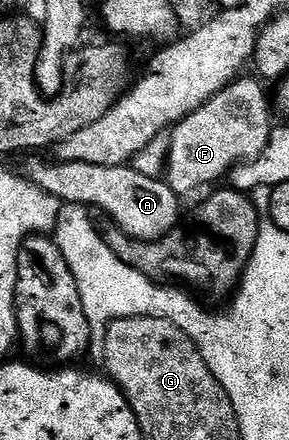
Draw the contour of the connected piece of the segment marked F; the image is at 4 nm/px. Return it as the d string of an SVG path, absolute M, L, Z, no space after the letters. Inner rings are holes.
M247 76L232 81L170 130L165 180L174 193L186 195L202 185L214 186L219 183L214 181L222 177L224 180L236 165L252 161L265 149L265 143L269 143L273 128L273 105L267 102L264 82Z

